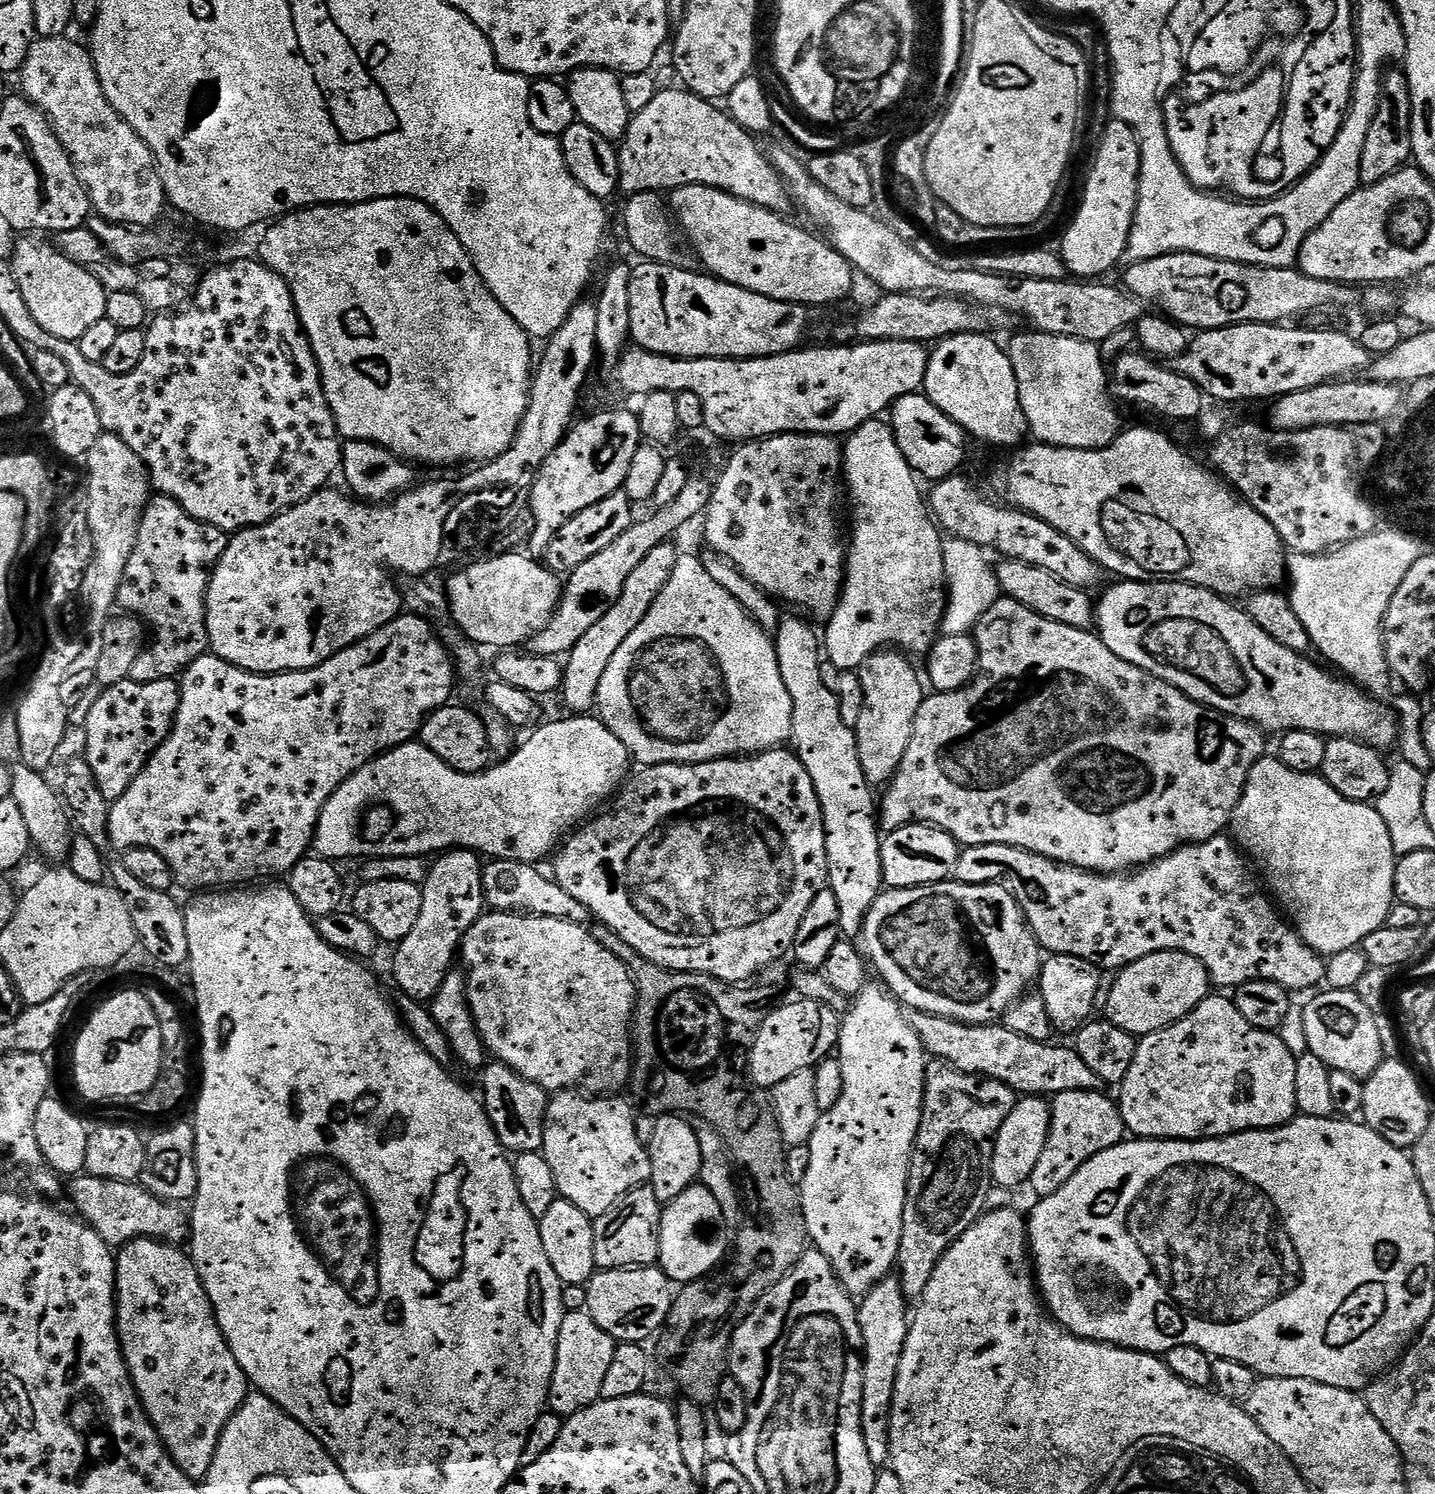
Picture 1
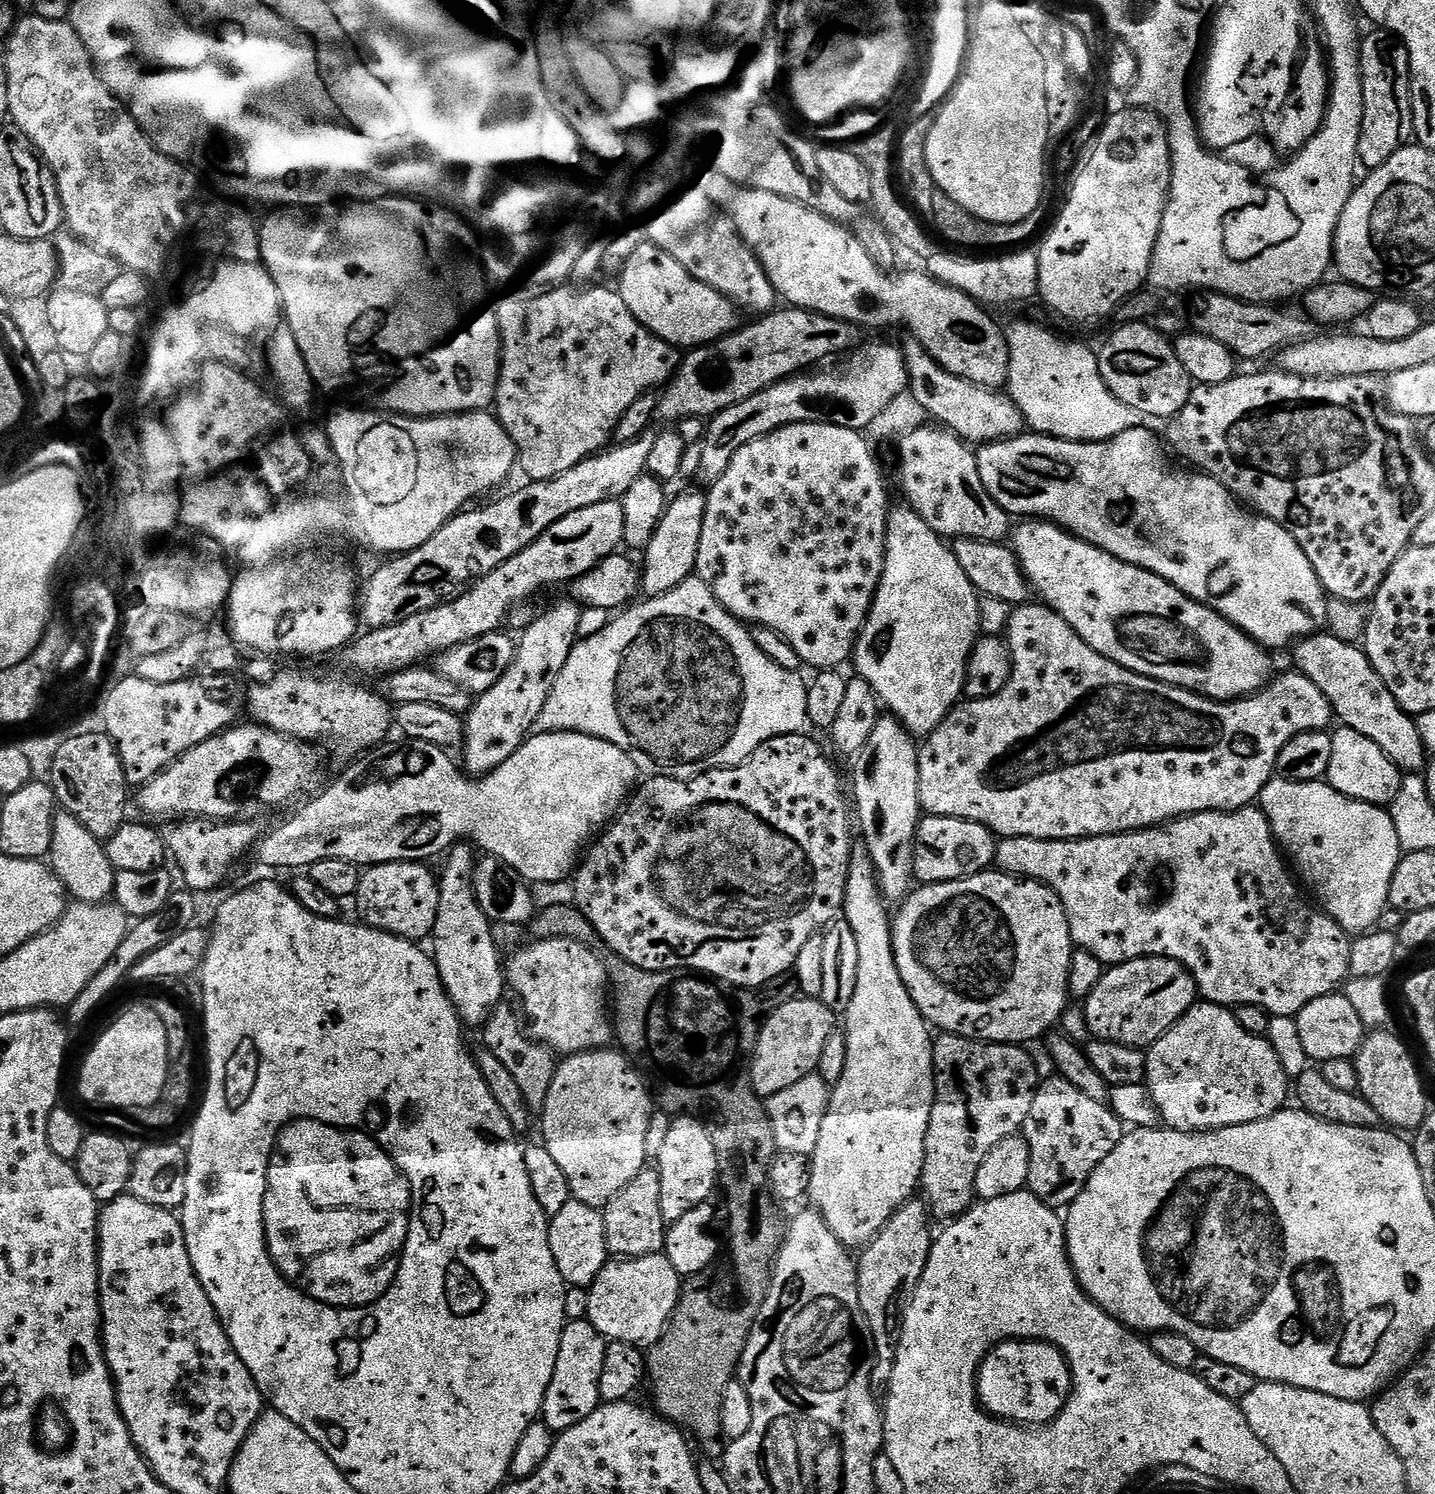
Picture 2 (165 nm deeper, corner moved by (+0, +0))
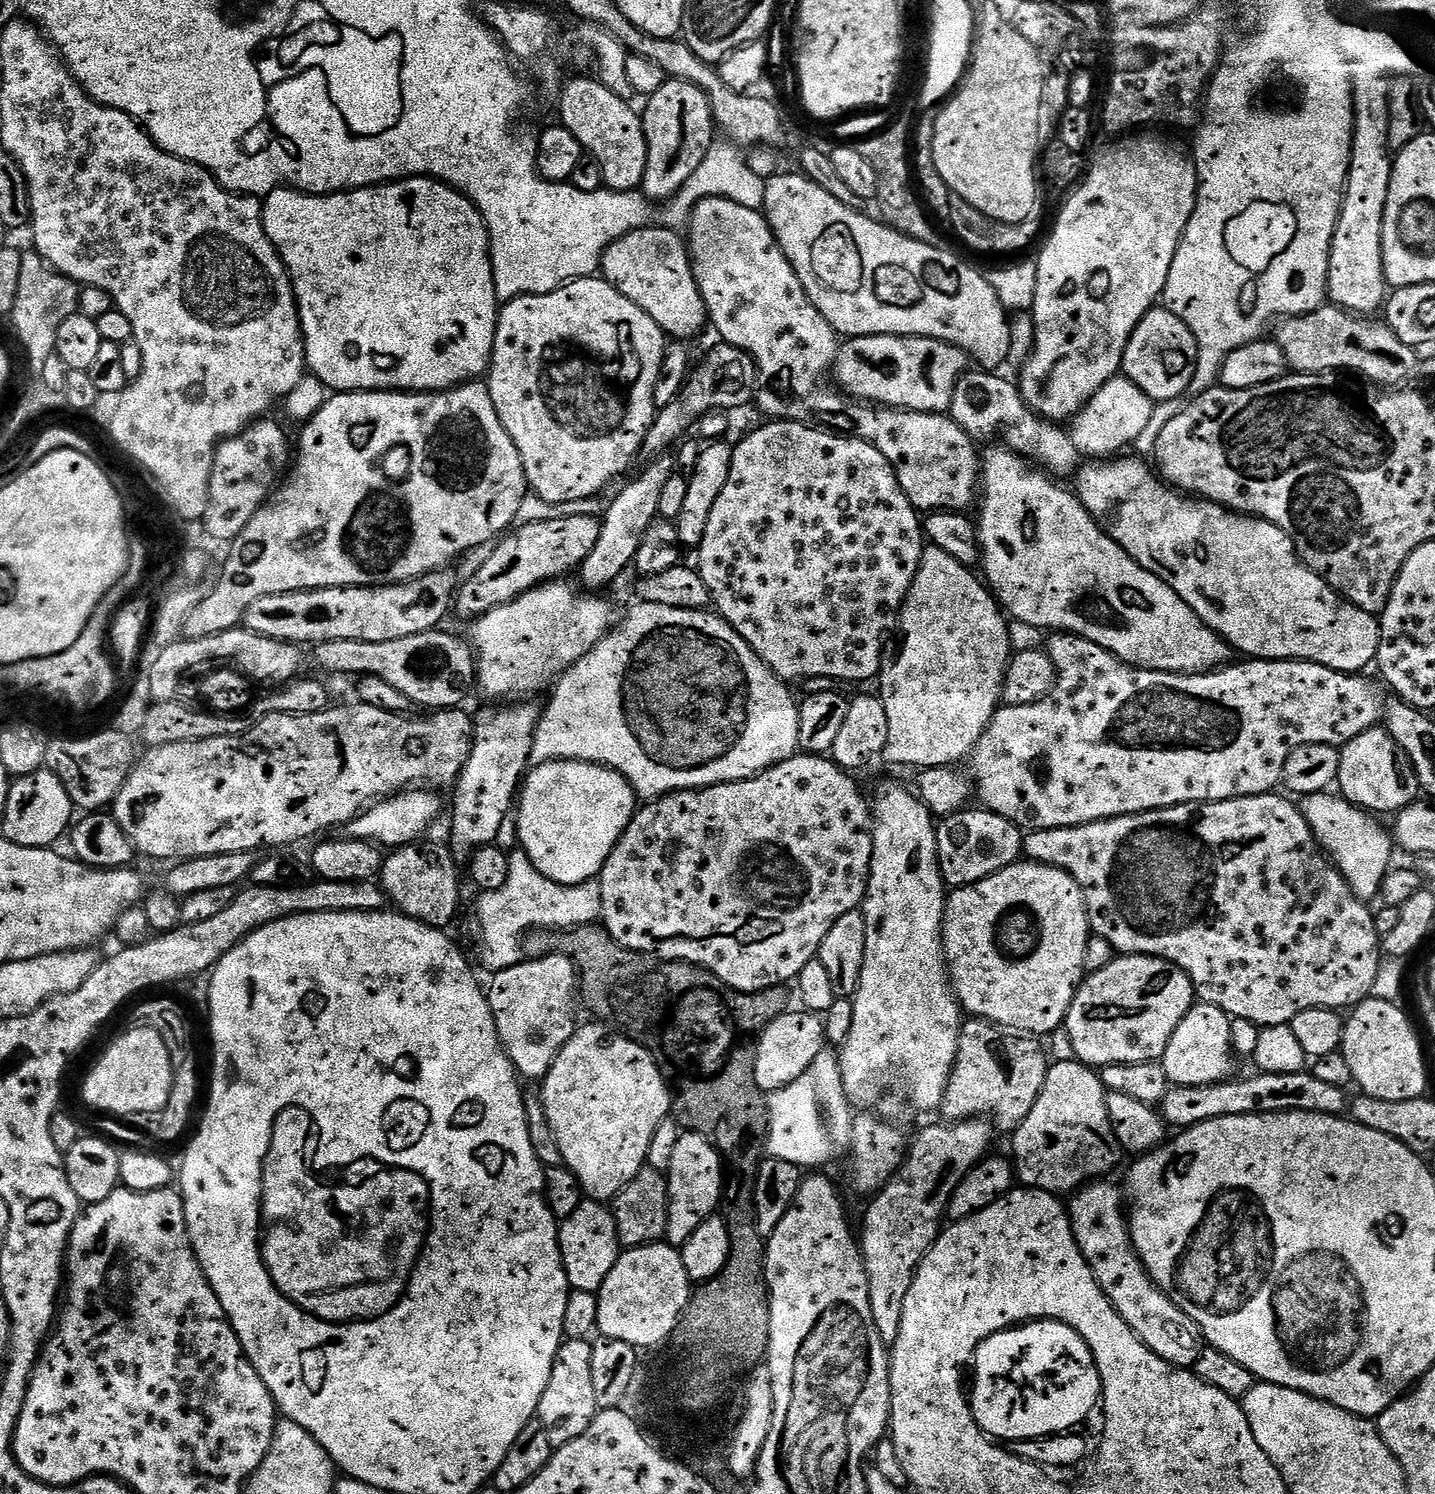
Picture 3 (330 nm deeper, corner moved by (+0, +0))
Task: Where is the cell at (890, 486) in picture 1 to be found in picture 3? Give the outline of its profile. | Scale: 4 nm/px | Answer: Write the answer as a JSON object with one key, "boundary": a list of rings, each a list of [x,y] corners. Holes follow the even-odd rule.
{"boundary":[[[931,546],[925,547],[918,566],[918,574],[910,586],[908,597],[905,598],[898,617],[899,631],[904,631],[904,649],[897,654],[896,660],[885,658],[880,662],[880,675],[878,677],[880,689],[878,689],[878,695],[882,706],[886,706],[886,719],[888,719],[890,725],[890,738],[883,754],[885,761],[889,760],[892,764],[905,764],[908,768],[923,770],[926,768],[956,766],[959,765],[958,762],[963,756],[964,759],[971,757],[972,749],[975,748],[978,738],[982,738],[982,734],[987,730],[992,716],[1002,704],[1004,675],[1008,669],[1008,661],[1014,655],[1010,646],[1008,625],[1009,621],[1006,619],[996,597],[993,596],[991,588],[986,586],[985,581],[973,569],[966,567],[962,562],[958,562],[954,558],[950,558],[950,554],[946,554],[946,550],[938,550]]]}

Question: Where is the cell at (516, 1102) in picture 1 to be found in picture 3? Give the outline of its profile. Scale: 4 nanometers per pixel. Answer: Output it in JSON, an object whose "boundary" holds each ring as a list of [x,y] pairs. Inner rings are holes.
{"boundary":[[[559,954],[537,960],[521,959],[518,966],[495,973],[489,980],[492,981],[486,984],[486,995],[494,1014],[494,1026],[510,1062],[525,1081],[543,1082],[578,1027],[578,973],[575,964],[568,956]]]}

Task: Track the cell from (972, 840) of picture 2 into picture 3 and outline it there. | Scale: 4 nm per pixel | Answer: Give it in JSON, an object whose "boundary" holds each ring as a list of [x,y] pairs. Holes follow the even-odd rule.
{"boundary":[[[961,810],[945,816],[936,826],[938,866],[949,889],[965,888],[982,878],[1001,872],[1021,859],[1024,837],[1021,829],[1006,818],[987,810]]]}

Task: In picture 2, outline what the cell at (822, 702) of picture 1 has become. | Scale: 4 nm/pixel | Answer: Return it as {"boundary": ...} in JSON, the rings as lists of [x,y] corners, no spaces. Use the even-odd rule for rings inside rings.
{"boundary":[[[856,846],[852,849],[850,866],[846,874],[846,894],[844,895],[843,923],[854,930],[854,939],[858,945],[858,982],[854,982],[854,998],[850,998],[850,1006],[842,1013],[842,1033],[846,1042],[846,1064],[842,1072],[842,1078],[831,1089],[828,1098],[828,1112],[822,1118],[822,1130],[818,1133],[818,1146],[814,1146],[810,1157],[812,1177],[808,1187],[807,1199],[812,1200],[811,1207],[819,1211],[820,1216],[834,1230],[834,1234],[843,1242],[849,1250],[863,1249],[874,1237],[890,1222],[893,1214],[902,1205],[913,1199],[920,1188],[920,1175],[924,1172],[924,1147],[926,1146],[926,1130],[932,1113],[932,1103],[936,1093],[936,1071],[932,1065],[933,1033],[926,1023],[924,1016],[918,1010],[918,1006],[910,998],[906,986],[902,982],[902,974],[898,974],[898,962],[894,958],[894,946],[892,945],[892,926],[890,923],[890,908],[880,890],[880,880],[876,877],[876,867],[870,858],[868,849]]]}

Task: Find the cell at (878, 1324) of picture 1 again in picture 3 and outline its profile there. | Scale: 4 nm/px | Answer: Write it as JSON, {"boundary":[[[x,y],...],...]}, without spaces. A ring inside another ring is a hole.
{"boundary":[[[973,1118],[955,1122],[939,1122],[924,1128],[916,1136],[916,1141],[906,1148],[904,1163],[889,1178],[888,1183],[871,1197],[868,1209],[864,1212],[864,1233],[859,1233],[860,1253],[864,1255],[864,1265],[870,1286],[870,1310],[874,1314],[874,1326],[878,1326],[878,1334],[886,1346],[895,1344],[900,1337],[902,1326],[902,1306],[906,1302],[906,1294],[910,1294],[910,1286],[916,1277],[916,1268],[924,1260],[925,1254],[932,1249],[932,1244],[942,1231],[942,1223],[948,1211],[948,1203],[954,1190],[971,1168],[989,1155],[988,1147],[992,1144],[994,1128],[987,1119]]]}

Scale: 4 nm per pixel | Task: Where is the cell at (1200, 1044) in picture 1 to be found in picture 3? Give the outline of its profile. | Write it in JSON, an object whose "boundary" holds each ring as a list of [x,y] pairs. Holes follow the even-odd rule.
{"boundary":[[[1193,1003],[1186,1018],[1178,1022],[1178,1030],[1170,1034],[1170,1042],[1166,1042],[1162,1063],[1169,1085],[1206,1086],[1233,1079],[1238,1060],[1232,1051],[1232,1022],[1233,1017],[1218,1006]]]}

